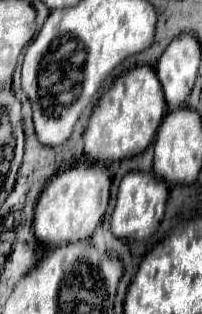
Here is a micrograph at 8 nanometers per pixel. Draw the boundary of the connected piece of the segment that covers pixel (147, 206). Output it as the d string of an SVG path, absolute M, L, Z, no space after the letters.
M141 170L127 172L121 180L117 204L111 216L113 234L119 238L135 238L135 240L143 240L151 236L163 218L167 198L169 198L169 184L157 178L153 172L141 172Z

